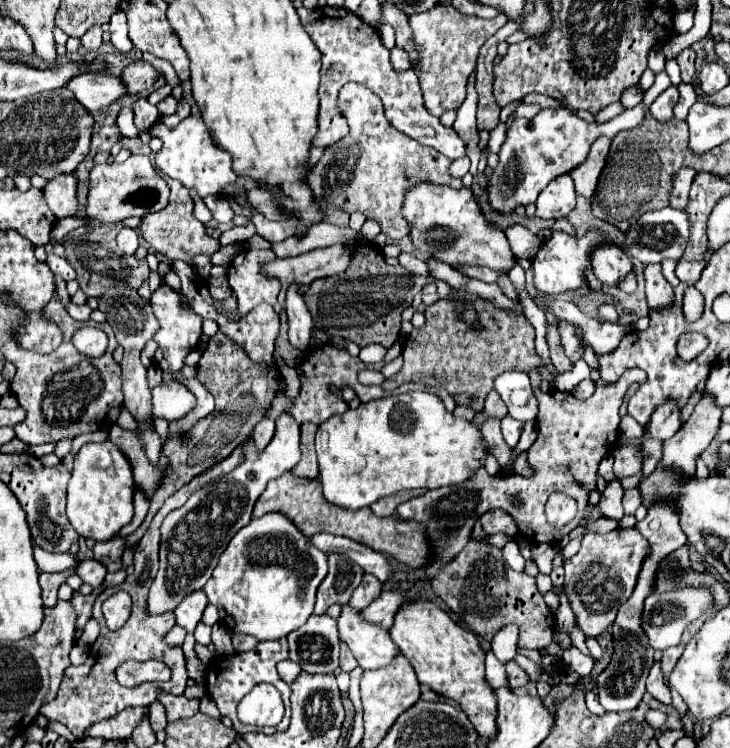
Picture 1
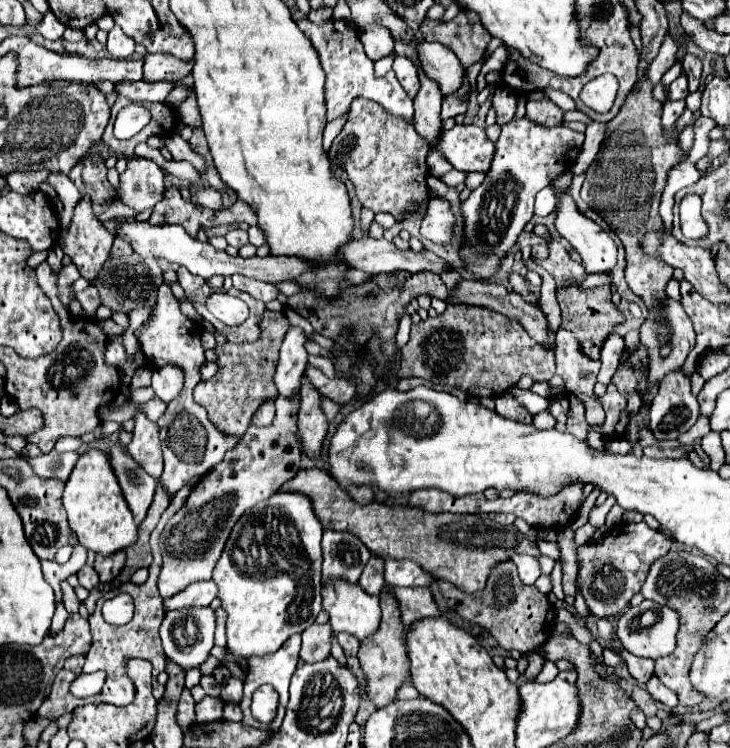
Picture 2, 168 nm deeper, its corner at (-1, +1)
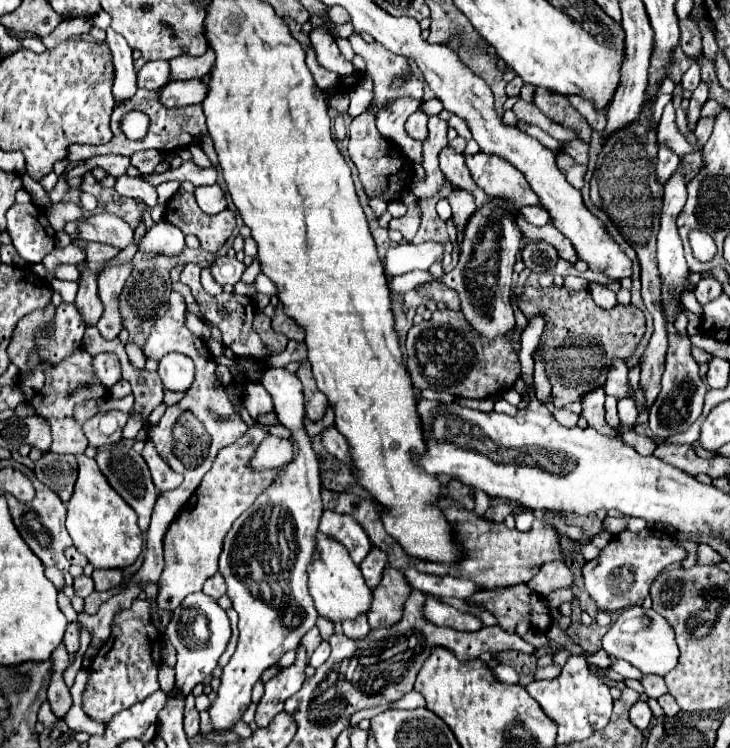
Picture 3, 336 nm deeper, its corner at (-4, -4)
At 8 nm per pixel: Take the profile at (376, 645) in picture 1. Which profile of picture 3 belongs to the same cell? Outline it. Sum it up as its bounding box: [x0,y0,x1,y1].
[309,534,373,624]

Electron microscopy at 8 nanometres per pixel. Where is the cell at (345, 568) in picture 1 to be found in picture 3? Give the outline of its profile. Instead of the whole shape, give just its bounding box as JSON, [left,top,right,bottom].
[319,510,371,564]

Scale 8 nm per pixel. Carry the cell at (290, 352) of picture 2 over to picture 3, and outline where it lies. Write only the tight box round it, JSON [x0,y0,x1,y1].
[209,368,323,732]

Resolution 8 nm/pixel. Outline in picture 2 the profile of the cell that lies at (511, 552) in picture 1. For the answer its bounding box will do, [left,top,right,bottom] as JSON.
[512,555,542,585]

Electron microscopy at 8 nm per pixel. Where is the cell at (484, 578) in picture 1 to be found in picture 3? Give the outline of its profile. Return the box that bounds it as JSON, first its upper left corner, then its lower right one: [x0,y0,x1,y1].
[467,584,551,634]

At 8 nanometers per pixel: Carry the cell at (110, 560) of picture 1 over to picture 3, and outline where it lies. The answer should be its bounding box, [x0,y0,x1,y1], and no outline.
[93,570,123,590]

